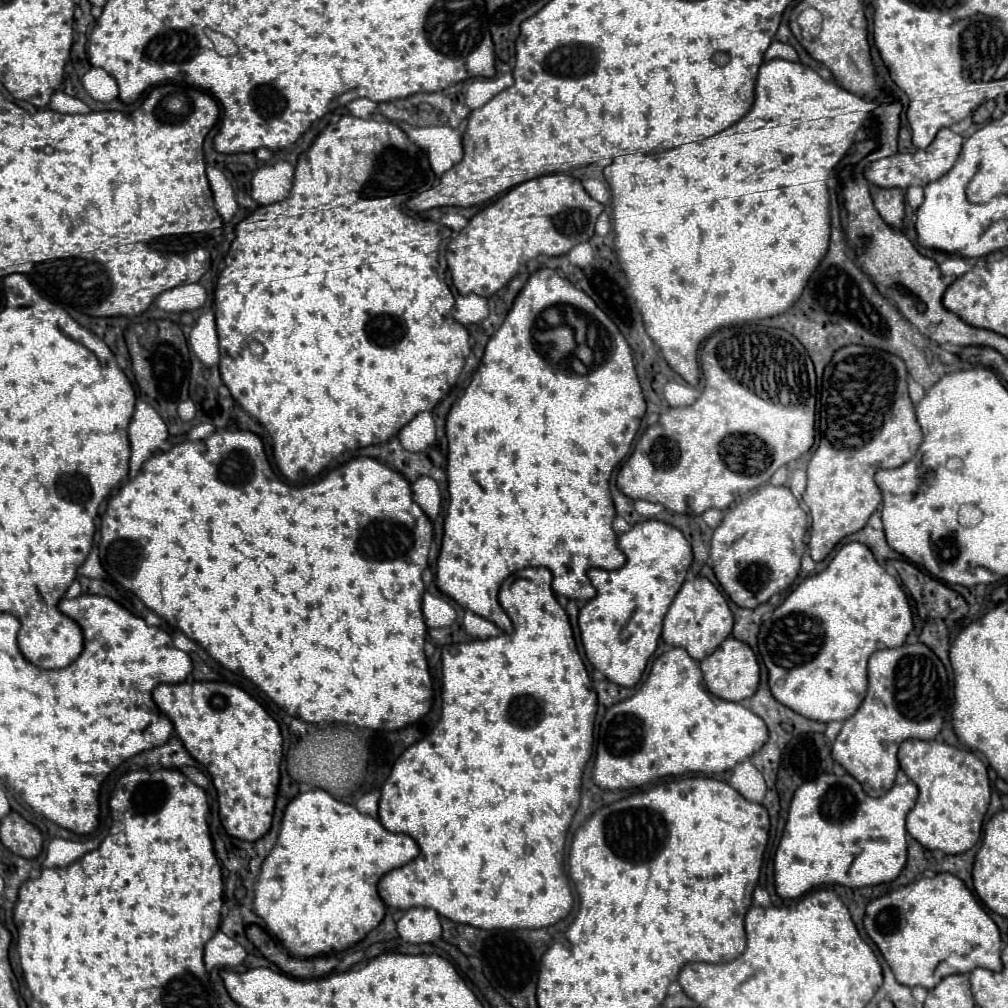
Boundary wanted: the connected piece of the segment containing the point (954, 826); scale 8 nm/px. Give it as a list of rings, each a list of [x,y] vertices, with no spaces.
[[[906,739],[898,749],[898,763],[900,769],[908,775],[908,779],[918,787],[916,805],[910,809],[906,817],[908,833],[926,849],[940,849],[948,855],[958,855],[968,851],[982,833],[982,821],[990,803],[990,781],[984,763],[966,749],[956,749],[946,743],[938,741],[920,741],[920,739]]]

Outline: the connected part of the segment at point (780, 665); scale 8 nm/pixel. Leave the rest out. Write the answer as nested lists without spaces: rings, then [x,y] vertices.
[[[846,543],[844,547],[840,547],[840,551],[834,555],[834,559],[830,561],[830,565],[822,571],[822,573],[816,573],[816,575],[810,575],[806,577],[786,599],[780,607],[774,609],[772,617],[770,617],[770,623],[766,623],[760,631],[760,637],[758,637],[758,653],[768,669],[768,687],[774,695],[776,701],[780,701],[782,705],[786,705],[788,709],[796,711],[798,715],[806,717],[806,719],[812,719],[812,721],[822,721],[822,723],[828,723],[828,721],[846,721],[848,717],[852,717],[858,709],[858,705],[862,703],[862,697],[866,695],[866,685],[868,685],[868,679],[866,679],[866,663],[868,663],[868,657],[870,653],[878,651],[878,649],[886,649],[886,647],[898,647],[904,643],[906,635],[912,631],[914,627],[914,621],[912,621],[912,611],[910,611],[910,603],[906,599],[906,593],[902,591],[900,583],[888,575],[874,559],[872,551],[862,545],[862,543]]]

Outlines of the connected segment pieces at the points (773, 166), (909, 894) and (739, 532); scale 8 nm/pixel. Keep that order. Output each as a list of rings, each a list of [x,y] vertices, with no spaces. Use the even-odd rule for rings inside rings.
[[[772,59],[772,61],[766,61],[762,67],[760,67],[760,73],[758,73],[758,81],[756,81],[756,101],[754,101],[754,105],[752,105],[752,109],[738,121],[738,123],[734,123],[732,127],[728,127],[728,129],[724,129],[724,131],[720,131],[720,133],[716,133],[716,135],[712,135],[712,137],[708,137],[708,139],[704,139],[704,141],[700,141],[700,143],[686,143],[686,145],[680,145],[680,147],[674,147],[674,149],[668,149],[668,151],[660,151],[660,153],[650,153],[650,155],[646,155],[646,157],[642,157],[642,153],[632,153],[632,155],[622,155],[622,157],[616,157],[606,169],[604,169],[604,179],[608,181],[608,185],[610,185],[610,191],[612,191],[612,217],[614,217],[614,251],[616,251],[616,255],[618,255],[618,261],[620,261],[620,267],[622,267],[622,271],[624,271],[624,275],[626,275],[626,281],[628,281],[628,293],[634,297],[634,301],[636,301],[636,305],[638,305],[638,309],[640,309],[640,313],[642,313],[642,319],[644,319],[644,327],[646,327],[646,333],[650,335],[650,339],[660,347],[660,351],[662,351],[662,357],[666,359],[666,363],[686,381],[686,383],[690,383],[690,385],[698,385],[698,381],[700,381],[700,369],[698,369],[698,361],[696,361],[696,355],[698,355],[698,347],[700,347],[700,343],[706,339],[706,337],[710,337],[716,329],[722,329],[722,327],[728,327],[728,325],[736,325],[736,323],[742,323],[742,321],[754,321],[754,319],[766,319],[766,317],[774,317],[774,315],[778,315],[778,313],[784,313],[784,311],[788,311],[792,305],[794,305],[794,301],[798,301],[798,297],[802,295],[802,289],[806,287],[808,284],[808,279],[810,279],[810,275],[814,273],[814,269],[818,267],[818,263],[822,261],[822,257],[826,255],[826,249],[828,249],[828,241],[830,241],[830,209],[828,209],[828,177],[830,177],[830,173],[832,173],[832,169],[840,163],[840,159],[848,153],[848,149],[852,147],[852,143],[854,143],[854,137],[856,137],[856,131],[860,131],[862,127],[864,127],[864,123],[868,121],[868,115],[876,109],[878,105],[876,103],[870,103],[870,101],[864,101],[864,99],[860,99],[860,97],[856,97],[854,93],[850,93],[850,91],[844,91],[842,87],[838,87],[834,81],[826,81],[826,79],[822,79],[816,71],[810,67],[806,67],[806,65],[802,65],[802,63],[792,63],[792,61],[786,61],[786,59]],[[778,159],[810,159],[810,167],[804,167],[804,169],[810,169],[810,173],[794,173],[794,169],[780,169],[780,165],[778,165]]]
[[[950,873],[922,877],[890,895],[870,901],[864,915],[864,929],[878,945],[896,981],[906,987],[922,985],[934,989],[944,977],[968,973],[974,967],[1002,969],[1002,939],[996,923],[966,885]]]
[[[764,485],[728,509],[712,535],[707,565],[738,607],[754,609],[794,583],[800,571],[804,543],[807,547],[810,543],[810,529],[812,515],[804,499],[800,507],[788,487]]]

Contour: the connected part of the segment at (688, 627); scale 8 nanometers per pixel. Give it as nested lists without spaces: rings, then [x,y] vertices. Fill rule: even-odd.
[[[696,577],[692,581],[686,581],[682,589],[676,593],[662,627],[662,639],[672,647],[684,647],[690,657],[696,661],[702,661],[714,649],[732,633],[734,617],[728,607],[728,601],[724,595],[710,583],[706,577]]]

